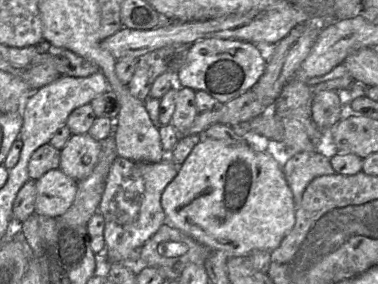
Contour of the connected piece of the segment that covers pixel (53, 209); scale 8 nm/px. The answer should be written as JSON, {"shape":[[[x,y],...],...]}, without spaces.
{"shape":[[[59,168],[46,172],[35,181],[35,212],[49,217],[60,217],[73,204],[78,181]]]}

